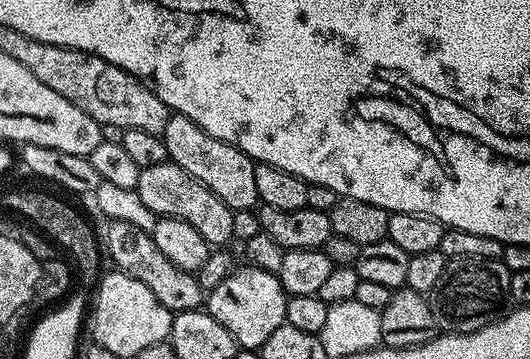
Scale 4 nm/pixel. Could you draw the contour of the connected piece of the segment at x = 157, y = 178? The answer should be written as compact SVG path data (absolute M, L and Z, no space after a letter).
M171 160L160 162L160 166L148 166L140 170L140 182L136 182L134 190L138 192L140 199L152 210L156 217L180 218L180 222L188 222L205 240L212 246L226 246L234 240L232 234L232 218L234 209L230 208L208 186L196 182L188 170L180 170Z

